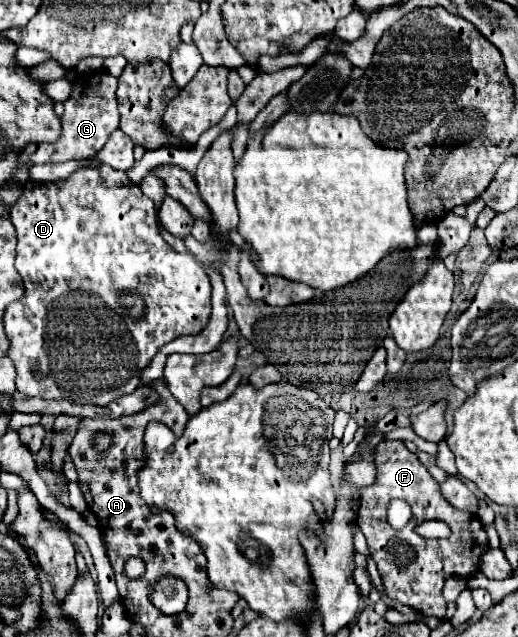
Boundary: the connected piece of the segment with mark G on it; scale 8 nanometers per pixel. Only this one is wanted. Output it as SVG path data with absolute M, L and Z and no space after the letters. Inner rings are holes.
M102 74L96 84L76 84L72 90L72 98L64 102L64 114L62 120L62 136L54 144L30 144L26 152L22 152L22 160L26 164L42 164L42 162L66 162L66 160L86 160L94 158L110 134L118 128L120 114L116 106L116 84L118 80L114 76ZM80 86L80 90L78 90Z

